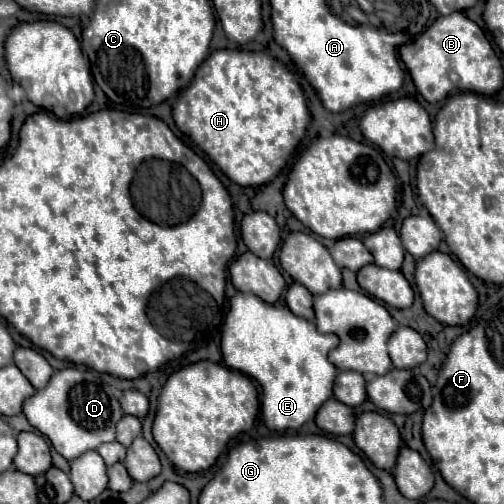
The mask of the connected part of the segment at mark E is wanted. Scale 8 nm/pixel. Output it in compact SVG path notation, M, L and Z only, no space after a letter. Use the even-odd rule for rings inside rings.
M237 293L231 299L229 313L225 317L221 353L227 367L237 369L259 381L263 389L261 411L265 425L271 431L297 431L307 419L315 417L317 409L333 395L333 381L337 375L335 365L327 359L329 351L339 345L339 337L335 333L319 333L315 323L293 315L285 305L271 305L261 301L253 293Z

